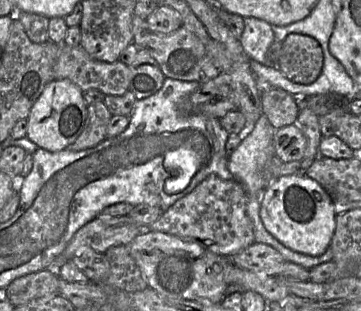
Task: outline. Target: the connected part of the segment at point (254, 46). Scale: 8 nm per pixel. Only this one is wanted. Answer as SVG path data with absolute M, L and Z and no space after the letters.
M244 18L244 31L239 39L245 53L264 66L275 66L269 58L269 50L275 41L272 26L263 20Z

